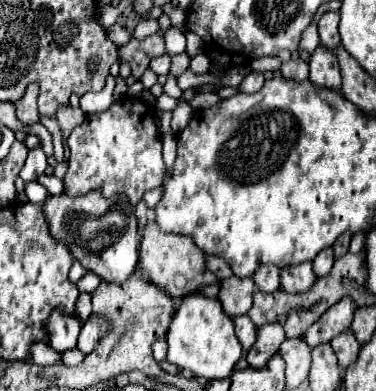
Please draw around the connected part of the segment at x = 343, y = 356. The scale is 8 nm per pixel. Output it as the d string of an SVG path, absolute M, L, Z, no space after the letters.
M344 331L338 337L334 337L330 341L330 345L332 345L332 349L334 349L336 357L338 357L340 367L348 367L352 361L356 361L358 351L360 351L360 345L358 345L356 337L350 331Z

